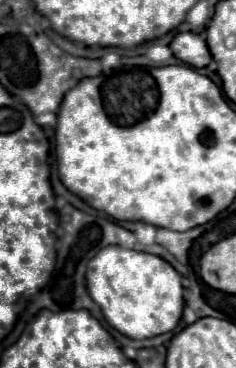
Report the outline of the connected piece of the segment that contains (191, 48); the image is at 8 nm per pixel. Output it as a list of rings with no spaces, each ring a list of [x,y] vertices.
[[[194,32],[176,34],[174,40],[170,42],[170,50],[178,60],[182,60],[194,68],[208,66],[212,60],[204,38],[200,34],[194,34]]]

